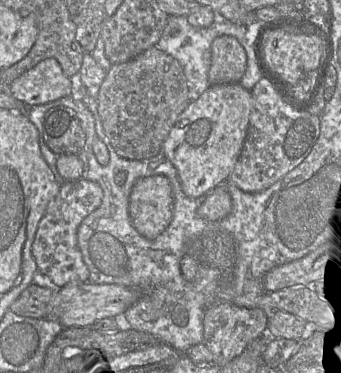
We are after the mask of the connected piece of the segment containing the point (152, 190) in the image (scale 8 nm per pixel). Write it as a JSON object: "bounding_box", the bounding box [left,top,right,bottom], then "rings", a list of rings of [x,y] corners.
{"bounding_box":[129,175,173,240],"rings":[[[163,175],[136,181],[129,198],[129,215],[134,228],[148,240],[160,235],[169,225],[173,213],[171,184]]]}

